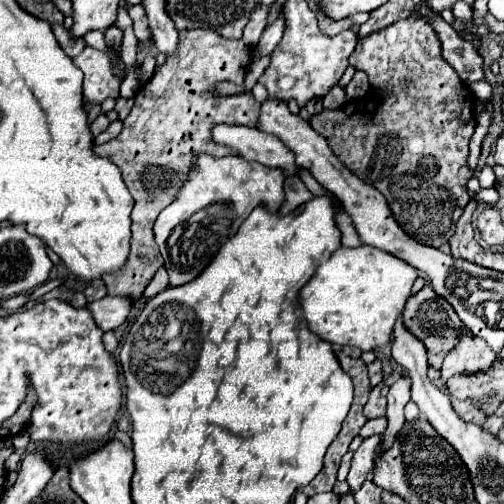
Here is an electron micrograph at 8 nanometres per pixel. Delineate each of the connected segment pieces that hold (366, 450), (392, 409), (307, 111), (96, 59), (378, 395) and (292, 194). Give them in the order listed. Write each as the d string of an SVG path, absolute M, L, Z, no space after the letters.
M373 435L373 437L367 437L361 443L361 447L355 451L351 471L349 471L349 477L347 477L347 483L351 485L353 491L357 491L361 487L361 483L367 479L367 473L373 471L375 455L377 455L379 445L381 445L381 437Z
M401 377L397 383L391 385L389 393L387 393L387 431L383 433L383 445L381 445L381 453L391 449L391 445L395 443L397 433L403 429L405 417L403 417L403 407L409 403L409 389L411 389L411 381L409 377Z
M313 97L313 99L299 111L299 115L301 115L303 119L309 121L309 117L315 115L315 113L319 113L321 109L323 109L323 105L321 105L321 97Z
M85 47L77 55L77 67L83 71L83 103L101 103L107 97L119 97L121 77L115 73L117 53L105 53L93 47Z
M383 383L375 385L371 389L371 395L369 395L369 401L365 403L365 417L367 419L373 419L373 417L379 417L379 415L385 415L385 393L383 393Z
M293 175L293 177L287 177L285 179L285 201L283 201L283 205L281 205L281 215L287 215L289 211L293 211L295 207L299 207L301 203L305 203L305 201L309 201L313 195L311 195L311 191L303 185L303 181L297 177L297 175Z

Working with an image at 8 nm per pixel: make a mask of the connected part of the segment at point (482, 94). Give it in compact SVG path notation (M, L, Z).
M481 79L481 81L477 81L477 83L471 85L471 91L473 91L473 95L475 95L479 101L489 101L489 99L491 99L491 93L493 93L493 87L491 87L489 81Z

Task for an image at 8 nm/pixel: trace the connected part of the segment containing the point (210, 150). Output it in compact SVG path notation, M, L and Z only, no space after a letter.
M209 29L181 31L177 53L165 59L135 95L135 105L123 121L121 135L103 145L93 145L95 155L107 157L121 169L123 181L135 199L135 209L131 213L131 253L127 265L117 275L103 277L107 295L121 295L133 301L143 295L155 271L163 265L153 237L153 221L159 217L161 209L177 197L181 185L189 179L199 153L211 157L233 155L231 149L225 149L211 139L211 127L215 123L255 127L259 103L253 95L215 95L209 91L211 85L221 79L243 85L247 63L249 49L239 39L225 39Z

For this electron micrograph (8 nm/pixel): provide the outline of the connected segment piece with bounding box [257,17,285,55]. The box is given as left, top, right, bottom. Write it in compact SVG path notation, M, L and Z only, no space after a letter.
M277 17L275 23L265 29L265 33L263 33L263 37L261 37L259 45L257 45L259 53L261 53L261 55L271 55L271 51L275 49L275 45L277 45L277 43L281 41L281 37L283 37L283 31L285 31L285 25L283 25L281 17Z

